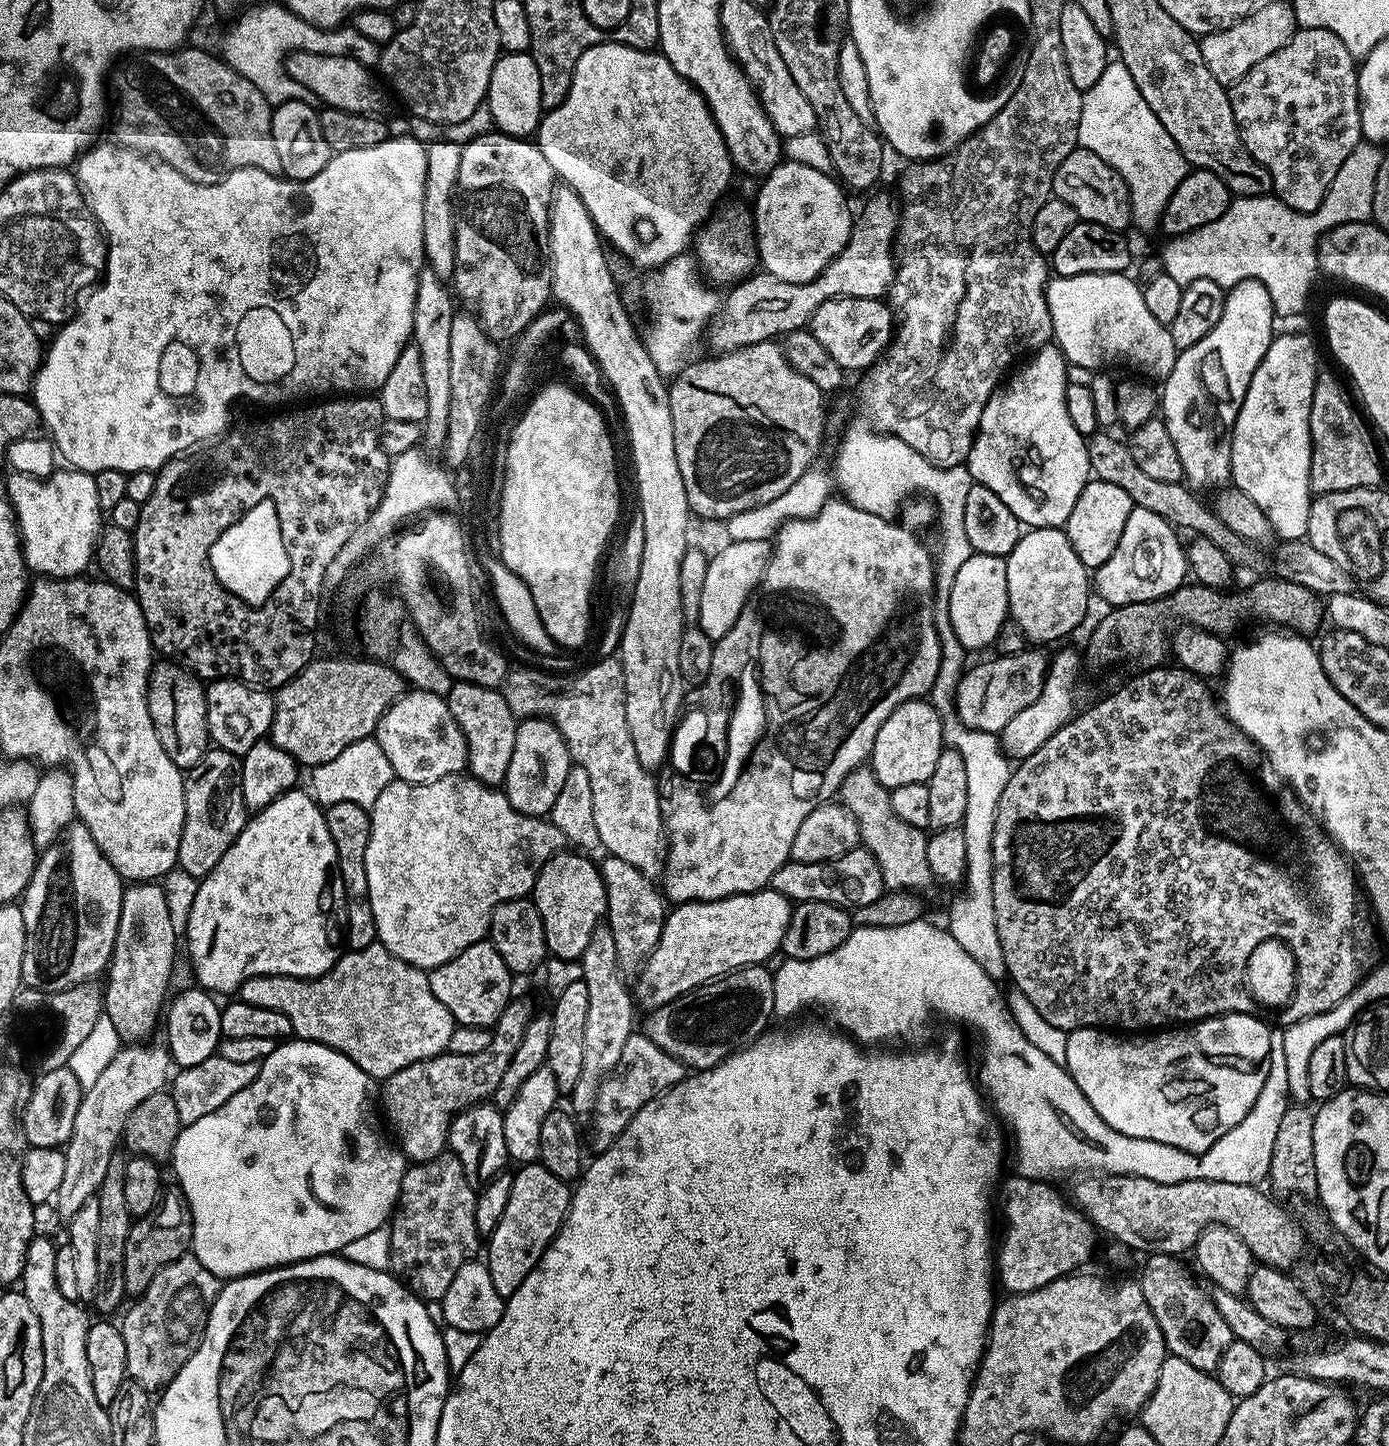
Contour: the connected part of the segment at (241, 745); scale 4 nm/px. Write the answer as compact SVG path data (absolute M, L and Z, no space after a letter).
M213 680L206 688L206 722L208 735L215 747L243 758L260 740L265 739L272 731L272 719L276 702L271 691L254 684L245 684L243 680Z

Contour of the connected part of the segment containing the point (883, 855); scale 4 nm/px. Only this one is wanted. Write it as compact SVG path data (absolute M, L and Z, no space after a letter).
M861 766L853 770L842 782L838 800L839 803L848 808L850 814L857 820L860 827L859 843L867 848L868 852L874 854L882 870L885 889L920 890L916 888L928 888L934 884L934 877L926 858L928 836L925 829L910 826L906 822L902 822L902 818L898 818L898 814L894 814L894 806L890 806L890 791L882 786L882 782L878 782L871 767Z

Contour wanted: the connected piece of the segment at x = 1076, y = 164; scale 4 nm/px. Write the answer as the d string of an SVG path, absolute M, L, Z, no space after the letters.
M1077 146L1064 159L1062 166L1058 166L1058 170L1054 174L1052 191L1055 199L1066 202L1066 206L1070 206L1075 210L1077 217L1081 221L1097 224L1098 226L1106 226L1107 228L1115 228L1117 230L1127 229L1132 224L1132 197L1128 194L1126 182L1109 164L1102 162L1102 158L1098 158L1098 154L1094 154L1090 150Z

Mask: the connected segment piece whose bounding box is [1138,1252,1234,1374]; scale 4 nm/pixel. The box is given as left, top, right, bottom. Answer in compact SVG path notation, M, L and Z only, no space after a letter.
M1158 1252L1147 1257L1144 1269L1140 1272L1138 1283L1146 1298L1146 1306L1154 1310L1154 1318L1158 1318L1158 1328L1164 1335L1164 1347L1171 1355L1182 1358L1182 1362L1190 1362L1190 1366L1198 1366L1198 1370L1215 1373L1218 1362L1230 1346L1233 1334L1230 1326L1218 1314L1216 1303L1211 1295L1196 1285L1196 1280L1179 1264L1175 1255Z

